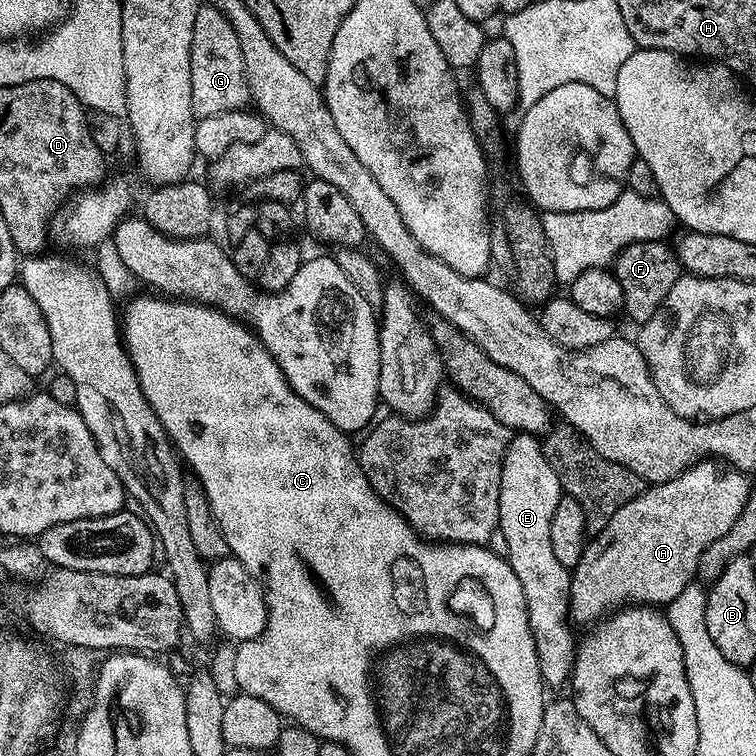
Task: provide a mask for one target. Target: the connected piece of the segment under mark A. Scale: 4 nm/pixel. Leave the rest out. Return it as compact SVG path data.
M709 458L678 474L673 480L645 487L622 510L608 520L607 526L584 545L584 553L576 568L571 569L570 606L568 615L573 625L595 625L609 614L625 607L629 602L636 606L666 606L700 571L700 559L708 547L742 514L748 496L754 491L749 473L733 468L716 458Z

